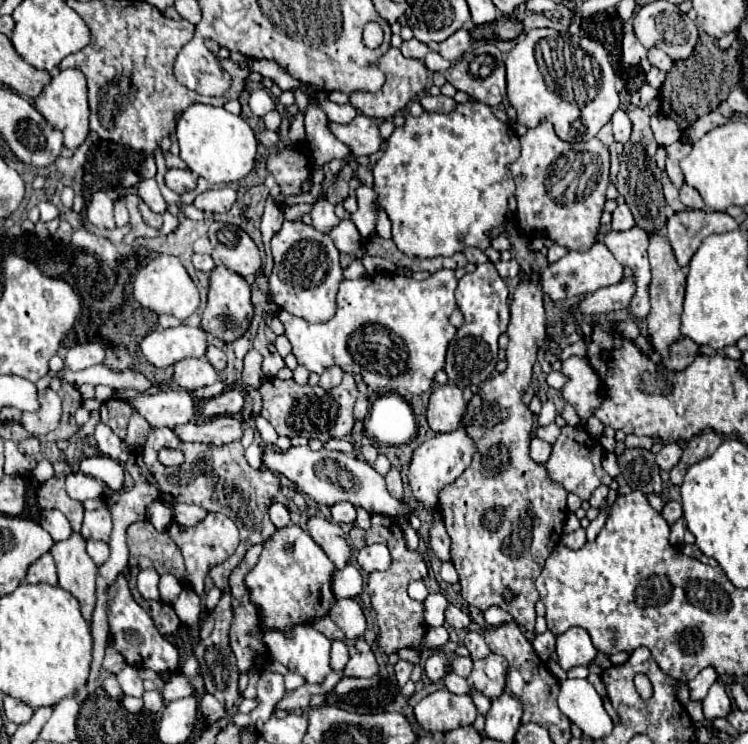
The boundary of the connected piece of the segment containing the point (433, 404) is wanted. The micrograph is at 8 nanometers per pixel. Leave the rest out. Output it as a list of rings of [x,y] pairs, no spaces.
[[[454,384],[434,386],[428,402],[428,424],[434,432],[454,432],[460,428],[462,414],[466,410],[466,400],[462,390]]]

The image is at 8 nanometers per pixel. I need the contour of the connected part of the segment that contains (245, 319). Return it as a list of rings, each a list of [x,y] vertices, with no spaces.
[[[216,266],[210,274],[208,304],[202,314],[202,328],[208,334],[212,334],[224,342],[234,342],[248,330],[252,316],[254,316],[254,308],[250,302],[250,286],[246,284],[246,280],[242,276],[230,272],[226,266]]]

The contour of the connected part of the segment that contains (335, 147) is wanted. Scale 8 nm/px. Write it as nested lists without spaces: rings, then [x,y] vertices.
[[[310,102],[306,110],[306,142],[314,162],[320,166],[332,158],[346,160],[350,154],[350,148],[330,132],[328,116],[316,102]]]

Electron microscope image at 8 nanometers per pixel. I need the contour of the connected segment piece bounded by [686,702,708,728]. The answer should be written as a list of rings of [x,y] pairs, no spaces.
[[[688,702],[686,712],[688,712],[688,716],[690,716],[692,720],[696,720],[696,722],[700,722],[700,724],[704,724],[704,726],[708,728],[708,720],[706,720],[704,714],[702,714],[702,702]]]

